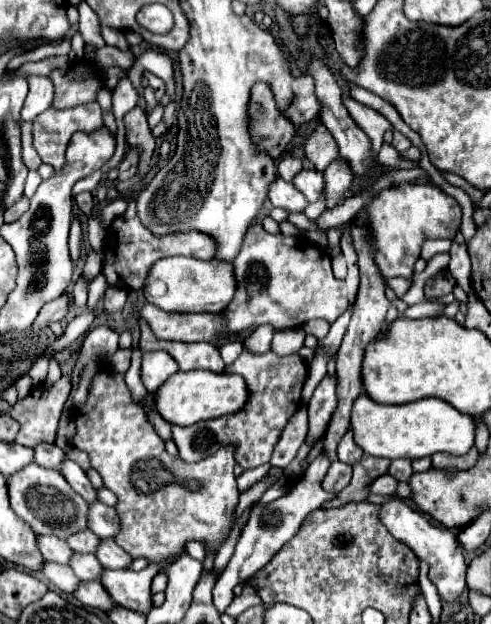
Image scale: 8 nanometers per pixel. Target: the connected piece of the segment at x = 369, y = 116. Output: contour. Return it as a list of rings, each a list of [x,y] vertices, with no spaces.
[[[343,97],[343,103],[345,103],[345,107],[349,109],[349,113],[351,113],[351,117],[355,119],[355,123],[369,135],[369,139],[371,139],[371,153],[373,153],[373,157],[375,157],[375,155],[379,153],[381,145],[383,145],[383,135],[385,135],[385,131],[391,129],[391,123],[389,123],[381,113],[373,111],[373,109],[367,107],[367,105],[357,103],[357,101],[351,99],[351,97]]]

